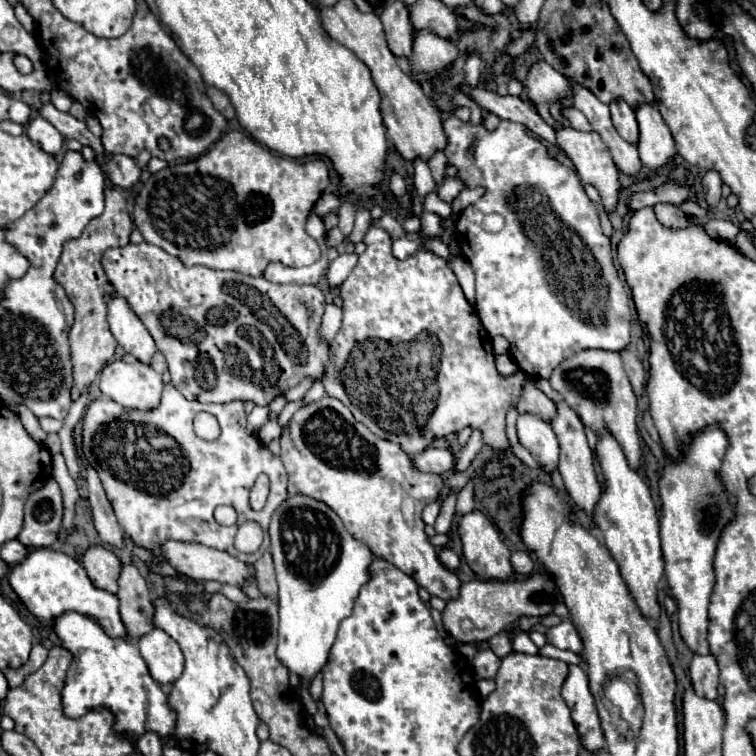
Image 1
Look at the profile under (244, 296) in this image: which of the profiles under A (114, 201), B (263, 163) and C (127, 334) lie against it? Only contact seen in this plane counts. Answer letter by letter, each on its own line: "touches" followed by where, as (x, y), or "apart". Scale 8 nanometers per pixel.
A: touches (105, 271)
B: touches (200, 264)
C: touches (139, 320)

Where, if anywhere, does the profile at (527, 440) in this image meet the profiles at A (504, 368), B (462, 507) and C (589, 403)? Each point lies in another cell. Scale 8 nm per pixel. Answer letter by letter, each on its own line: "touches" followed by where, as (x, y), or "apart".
A: apart
B: apart
C: apart

